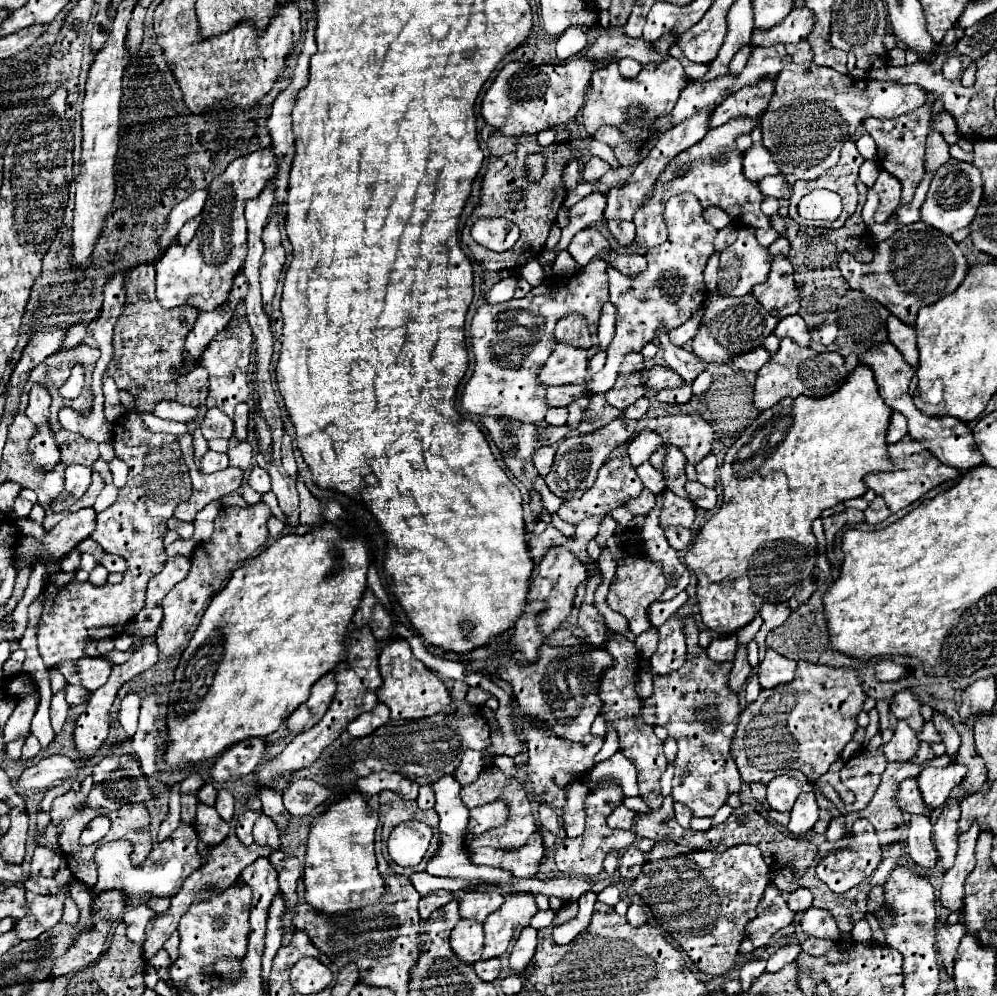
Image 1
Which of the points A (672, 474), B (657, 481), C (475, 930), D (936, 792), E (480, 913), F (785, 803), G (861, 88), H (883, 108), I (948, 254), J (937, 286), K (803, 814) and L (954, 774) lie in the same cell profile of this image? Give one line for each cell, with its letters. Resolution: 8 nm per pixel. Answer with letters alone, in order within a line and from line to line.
A
B
C
D L
E
F
G H
I J
K

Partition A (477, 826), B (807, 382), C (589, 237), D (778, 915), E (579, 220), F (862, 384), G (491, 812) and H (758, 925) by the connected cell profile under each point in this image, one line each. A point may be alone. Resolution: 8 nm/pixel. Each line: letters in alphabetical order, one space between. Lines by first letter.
A G
B
C
D H
E
F

